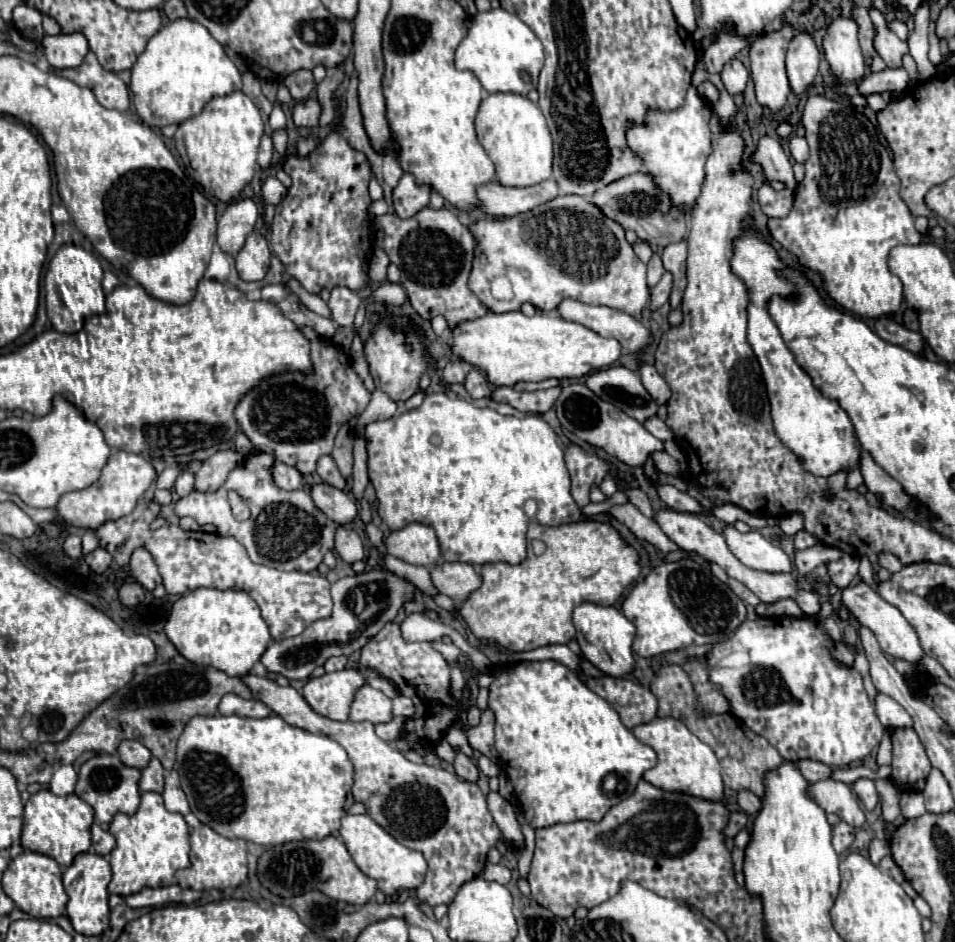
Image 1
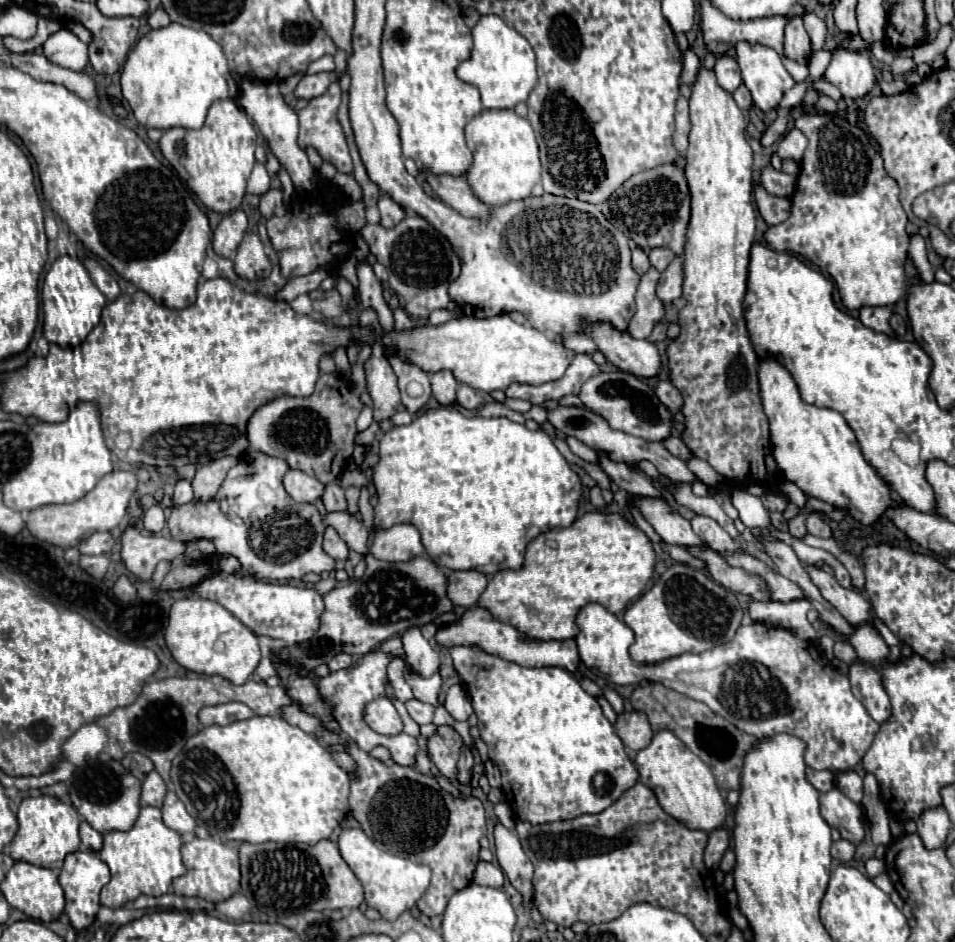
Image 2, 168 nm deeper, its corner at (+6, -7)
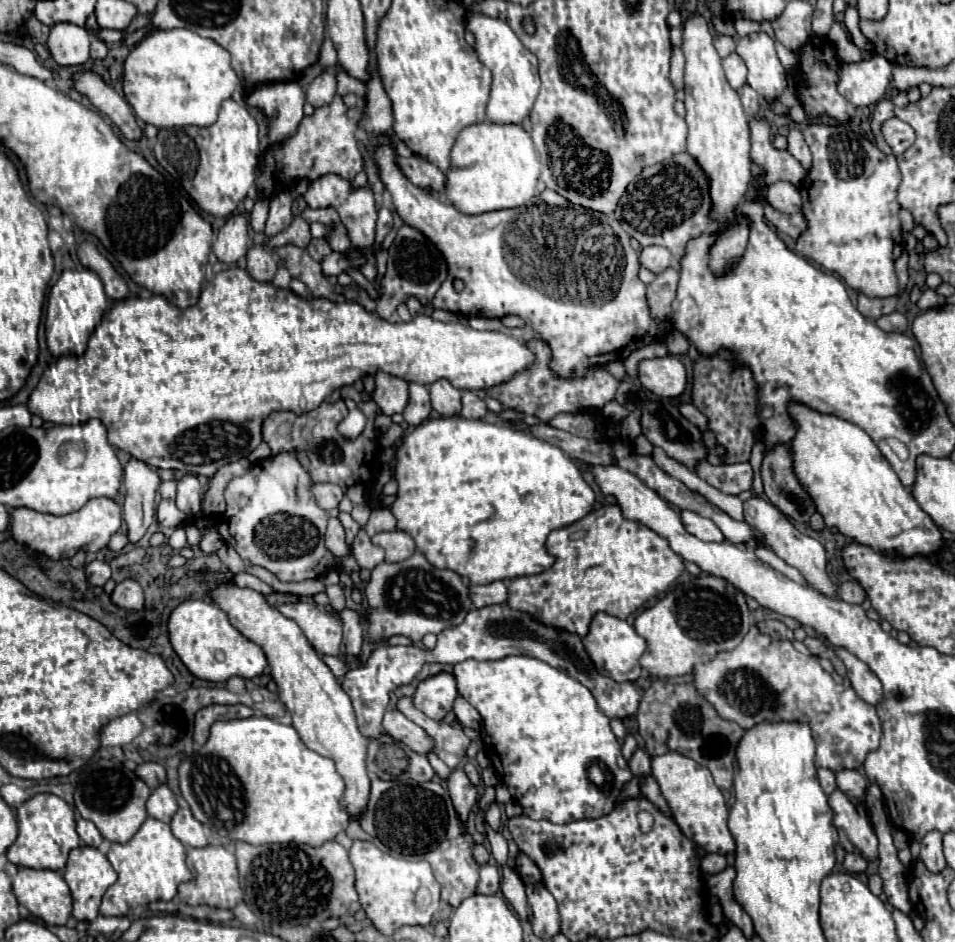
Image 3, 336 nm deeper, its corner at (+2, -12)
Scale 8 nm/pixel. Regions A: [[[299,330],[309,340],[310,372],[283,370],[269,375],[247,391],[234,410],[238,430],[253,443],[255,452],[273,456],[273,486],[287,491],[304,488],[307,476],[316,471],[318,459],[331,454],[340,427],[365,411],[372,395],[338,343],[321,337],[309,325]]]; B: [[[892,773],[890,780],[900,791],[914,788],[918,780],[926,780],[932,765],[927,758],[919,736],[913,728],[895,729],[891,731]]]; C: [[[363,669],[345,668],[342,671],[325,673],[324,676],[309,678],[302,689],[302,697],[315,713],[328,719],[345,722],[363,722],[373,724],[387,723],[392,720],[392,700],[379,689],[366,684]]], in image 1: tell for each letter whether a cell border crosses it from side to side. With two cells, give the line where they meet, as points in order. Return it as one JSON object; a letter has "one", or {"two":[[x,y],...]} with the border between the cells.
{"A":{"two":[[274,462],[288,464],[306,477]]},"B":"one","C":{"two":[[366,684],[359,686],[354,692],[349,706],[349,719]]}}

